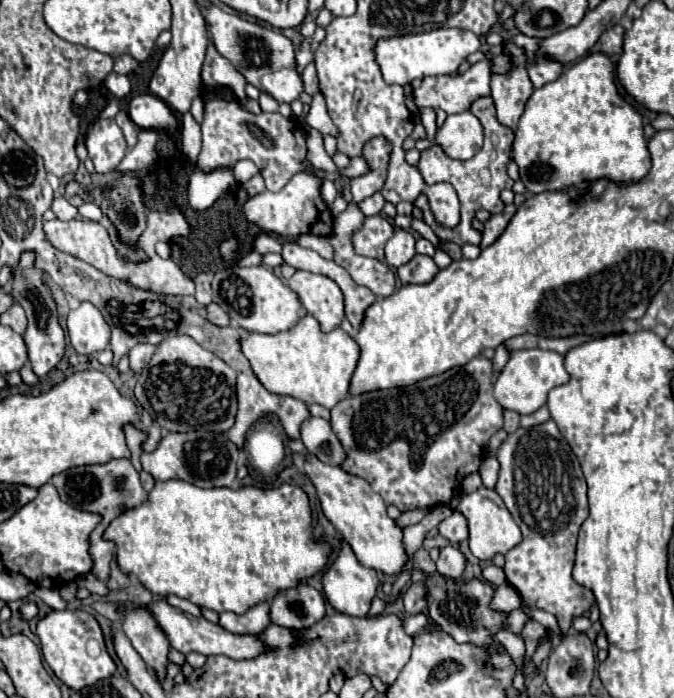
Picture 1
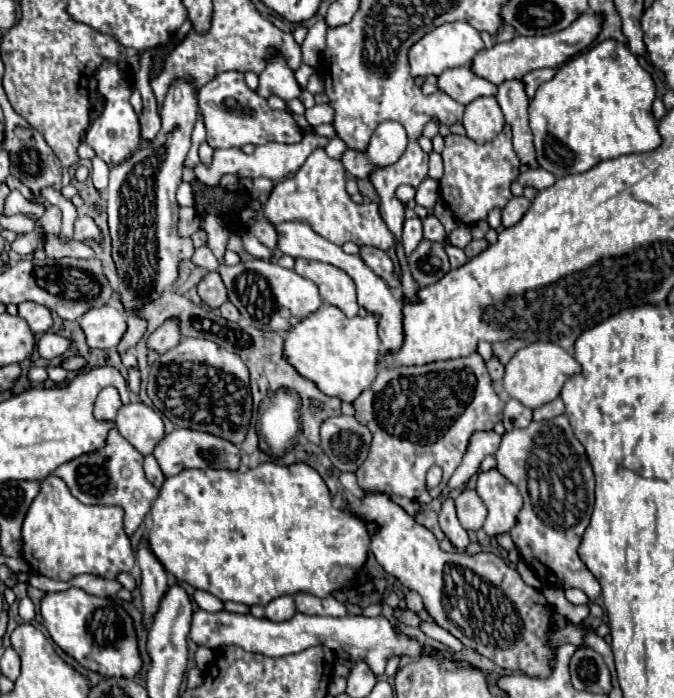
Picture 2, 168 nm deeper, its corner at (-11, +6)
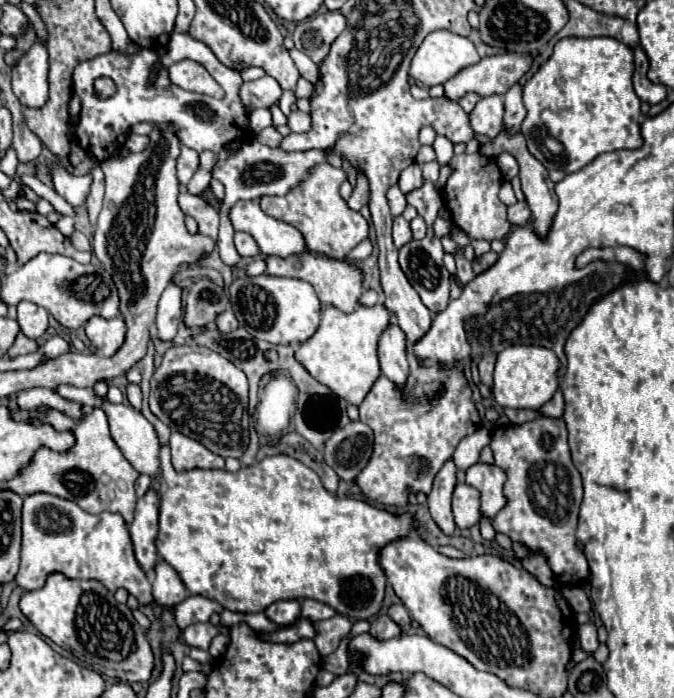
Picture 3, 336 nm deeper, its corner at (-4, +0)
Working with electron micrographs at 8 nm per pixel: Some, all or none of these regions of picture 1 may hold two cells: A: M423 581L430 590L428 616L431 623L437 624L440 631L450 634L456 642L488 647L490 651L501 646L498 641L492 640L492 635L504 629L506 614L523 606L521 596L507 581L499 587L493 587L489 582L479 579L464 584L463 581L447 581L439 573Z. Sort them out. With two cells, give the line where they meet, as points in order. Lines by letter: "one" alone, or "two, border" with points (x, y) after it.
A: two, border (494, 587), (488, 607), (491, 610), (506, 613)

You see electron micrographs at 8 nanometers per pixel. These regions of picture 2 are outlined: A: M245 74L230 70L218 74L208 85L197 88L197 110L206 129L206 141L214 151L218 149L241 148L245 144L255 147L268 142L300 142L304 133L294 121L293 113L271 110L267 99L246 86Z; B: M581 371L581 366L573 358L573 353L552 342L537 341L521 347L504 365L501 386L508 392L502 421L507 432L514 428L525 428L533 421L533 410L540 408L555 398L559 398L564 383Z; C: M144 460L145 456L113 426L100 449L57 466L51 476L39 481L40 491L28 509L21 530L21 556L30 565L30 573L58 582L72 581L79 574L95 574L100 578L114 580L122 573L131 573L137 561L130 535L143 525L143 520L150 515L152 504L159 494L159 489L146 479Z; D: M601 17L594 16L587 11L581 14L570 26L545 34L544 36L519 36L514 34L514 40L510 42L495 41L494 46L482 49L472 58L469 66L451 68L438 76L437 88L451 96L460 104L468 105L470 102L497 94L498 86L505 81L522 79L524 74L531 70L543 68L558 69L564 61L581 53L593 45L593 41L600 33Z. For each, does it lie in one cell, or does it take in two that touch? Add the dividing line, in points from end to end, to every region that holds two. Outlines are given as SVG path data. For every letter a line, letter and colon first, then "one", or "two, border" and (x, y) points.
A: one
B: two, border (507, 398), (517, 399), (532, 410)
C: two, border (52, 475), (57, 475), (83, 503), (118, 505), (123, 510), (123, 529), (129, 536)
D: two, border (466, 67), (482, 77), (497, 87)

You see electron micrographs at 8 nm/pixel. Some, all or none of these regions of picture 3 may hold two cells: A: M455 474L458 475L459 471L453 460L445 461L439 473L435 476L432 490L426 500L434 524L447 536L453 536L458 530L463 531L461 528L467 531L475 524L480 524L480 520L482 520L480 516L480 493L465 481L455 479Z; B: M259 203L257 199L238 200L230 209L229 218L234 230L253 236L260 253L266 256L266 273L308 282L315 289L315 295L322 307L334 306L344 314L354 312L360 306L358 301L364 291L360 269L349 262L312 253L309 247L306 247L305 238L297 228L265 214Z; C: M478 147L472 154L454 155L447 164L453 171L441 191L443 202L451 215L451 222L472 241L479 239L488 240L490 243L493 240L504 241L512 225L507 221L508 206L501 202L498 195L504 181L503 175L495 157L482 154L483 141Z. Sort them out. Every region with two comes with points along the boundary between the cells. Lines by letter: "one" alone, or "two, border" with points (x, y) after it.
A: two, border (458, 481), (454, 485), (451, 494), (451, 512), (457, 530)
B: two, border (312, 253), (293, 253), (287, 257), (277, 255), (268, 255), (266, 257)
C: one

